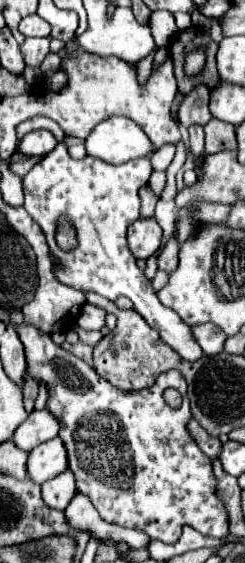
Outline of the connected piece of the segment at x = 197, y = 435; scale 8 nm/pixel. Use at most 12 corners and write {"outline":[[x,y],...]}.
{"outline":[[196,420],[188,428],[200,450],[212,460],[220,456],[222,442],[206,434]]}

